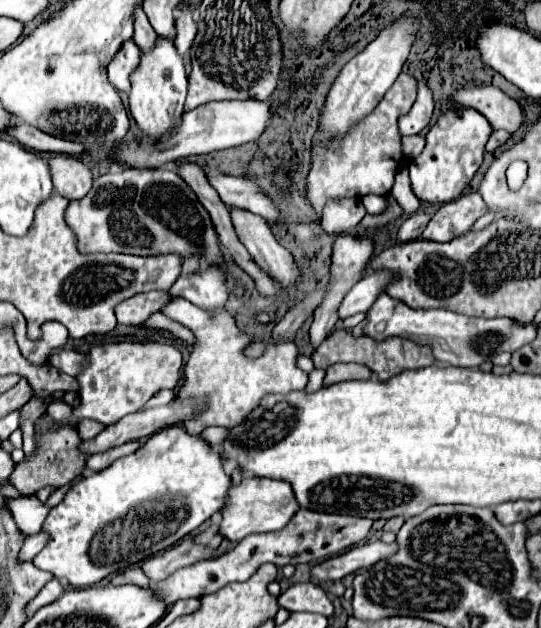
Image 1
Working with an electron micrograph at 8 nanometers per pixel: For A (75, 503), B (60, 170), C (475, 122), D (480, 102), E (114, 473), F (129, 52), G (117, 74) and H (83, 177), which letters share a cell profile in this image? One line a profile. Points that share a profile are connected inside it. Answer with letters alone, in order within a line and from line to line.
A E
B H
C
D
F G

